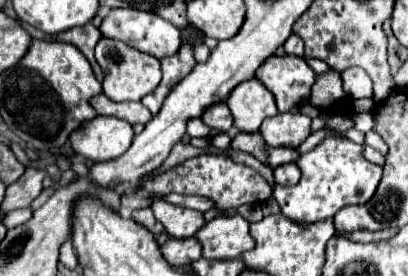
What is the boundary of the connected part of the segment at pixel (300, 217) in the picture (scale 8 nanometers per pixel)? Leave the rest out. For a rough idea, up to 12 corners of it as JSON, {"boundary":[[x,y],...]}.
{"boundary":[[351,105],[295,161],[301,181],[273,191],[295,223],[331,219],[375,195],[383,167],[345,137]]}

